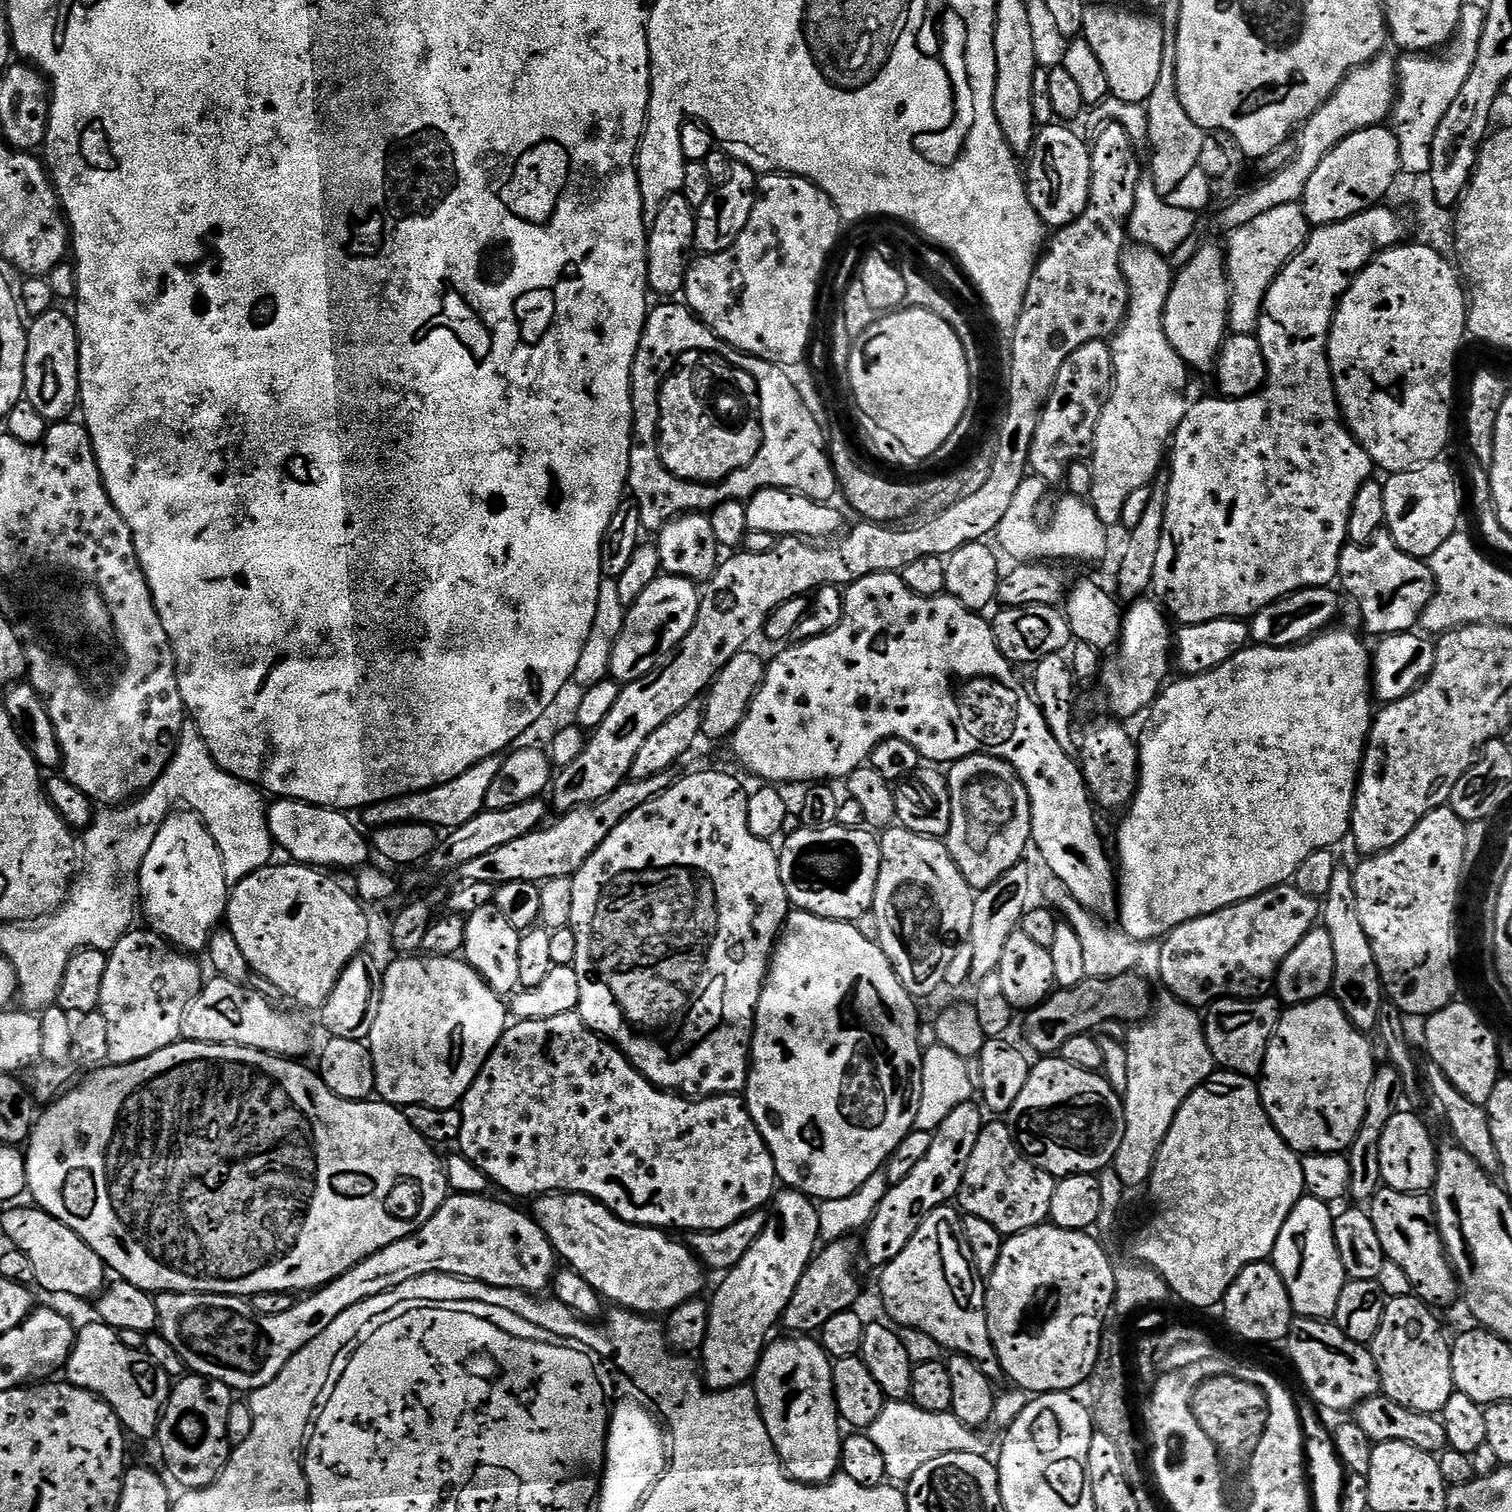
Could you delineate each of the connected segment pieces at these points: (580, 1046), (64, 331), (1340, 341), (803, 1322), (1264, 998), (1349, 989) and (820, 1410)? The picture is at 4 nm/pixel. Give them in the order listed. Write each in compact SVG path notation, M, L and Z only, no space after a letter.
M579 1011L558 1014L558 1018L522 1020L513 1023L497 1042L495 1050L482 1066L478 1078L474 1078L459 1109L462 1114L459 1151L471 1164L478 1166L478 1170L482 1170L482 1174L487 1176L495 1187L497 1184L502 1191L509 1192L512 1196L535 1198L553 1192L577 1192L602 1202L618 1218L631 1224L661 1230L684 1228L683 1231L689 1233L717 1232L726 1230L726 1226L734 1226L734 1222L738 1222L746 1214L761 1211L773 1199L778 1188L776 1164L772 1160L772 1152L766 1146L760 1131L756 1129L745 1101L739 1095L692 1099L674 1092L665 1092L664 1089L650 1083L637 1068L634 1068L615 1044L590 1031L586 1022L582 1022Z
M59 310L35 317L27 325L28 345L24 367L24 395L47 422L60 422L78 404L80 395L80 339L76 322Z
M1408 243L1385 248L1361 272L1356 273L1352 285L1346 290L1340 305L1336 308L1336 314L1332 317L1332 329L1328 335L1328 361L1332 367L1332 381L1336 387L1336 399L1340 402L1342 419L1348 425L1348 431L1352 433L1356 443L1364 447L1373 465L1379 471L1381 468L1384 474L1409 472L1412 468L1431 464L1445 455L1444 447L1447 446L1448 435L1452 432L1452 391L1456 388L1456 359L1460 356L1460 347L1463 346L1464 340L1466 341L1470 311L1470 300L1466 295L1465 285L1457 269L1453 265L1453 269L1448 265L1449 257L1435 253L1426 243Z
M845 1238L832 1244L824 1244L812 1257L806 1274L802 1274L802 1282L798 1282L798 1290L784 1311L783 1327L788 1327L792 1334L816 1334L834 1314L851 1309L859 1298L862 1285L856 1277L856 1259L861 1259L862 1244L859 1239Z
M1261 994L1255 998L1215 1000L1207 1005L1202 1016L1204 1037L1217 1065L1238 1076L1259 1077L1263 1073L1266 1050L1270 1046L1281 1015L1281 1001L1272 994Z
M1337 866L1334 870L1330 890L1322 897L1322 927L1330 934L1330 942L1334 945L1331 995L1342 1006L1346 1018L1359 1032L1371 1033L1376 1028L1380 1007L1386 1003L1386 993L1380 982L1378 962L1374 958L1370 938L1366 938L1362 918L1358 918L1356 878L1351 867Z
M788 1338L792 1340L776 1340L773 1339L771 1343L764 1349L764 1356L760 1360L759 1366L756 1368L756 1375L754 1377L754 1387L756 1390L756 1404L760 1407L762 1414L762 1422L766 1422L766 1430L770 1434L770 1442L774 1442L776 1453L780 1459L780 1463L784 1465L785 1472L796 1480L799 1484L807 1484L809 1486L819 1486L827 1484L829 1480L837 1479L840 1472L840 1446L842 1443L842 1421L840 1413L836 1411L836 1395L834 1394L834 1382L832 1381L832 1366L833 1361L830 1359L827 1352L825 1352L819 1342L812 1338Z

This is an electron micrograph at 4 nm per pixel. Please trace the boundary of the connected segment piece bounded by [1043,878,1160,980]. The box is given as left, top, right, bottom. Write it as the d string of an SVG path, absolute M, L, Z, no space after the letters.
M1052 878L1049 881L1049 884L1044 888L1043 903L1059 913L1063 923L1070 925L1074 930L1074 934L1078 934L1084 961L1086 962L1088 980L1113 980L1119 976L1127 976L1135 972L1152 978L1159 973L1159 943L1146 940L1131 940L1129 936L1124 935L1123 931L1116 930L1116 933L1112 933L1110 929L1103 928L1100 925L1103 923L1092 913L1087 912L1074 898L1074 894L1070 894L1070 890L1066 890L1066 886L1062 886L1060 880Z

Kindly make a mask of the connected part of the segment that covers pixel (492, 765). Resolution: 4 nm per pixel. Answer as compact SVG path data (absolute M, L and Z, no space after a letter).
M491 756L478 766L470 766L466 774L458 774L449 784L437 788L428 788L425 792L413 792L410 796L395 796L392 800L383 800L380 804L372 804L363 809L363 823L369 824L372 830L385 828L391 824L430 824L437 830L451 830L470 822L479 812L485 811L484 803L490 785L494 782L498 770L502 770L504 756Z

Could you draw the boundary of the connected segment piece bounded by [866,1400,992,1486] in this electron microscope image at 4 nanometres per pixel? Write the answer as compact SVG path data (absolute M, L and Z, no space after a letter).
M888 1400L882 1414L866 1430L866 1435L878 1446L886 1461L888 1480L897 1485L907 1485L930 1462L950 1454L974 1454L988 1456L992 1440L987 1431L967 1428L953 1412L922 1410L908 1400Z

